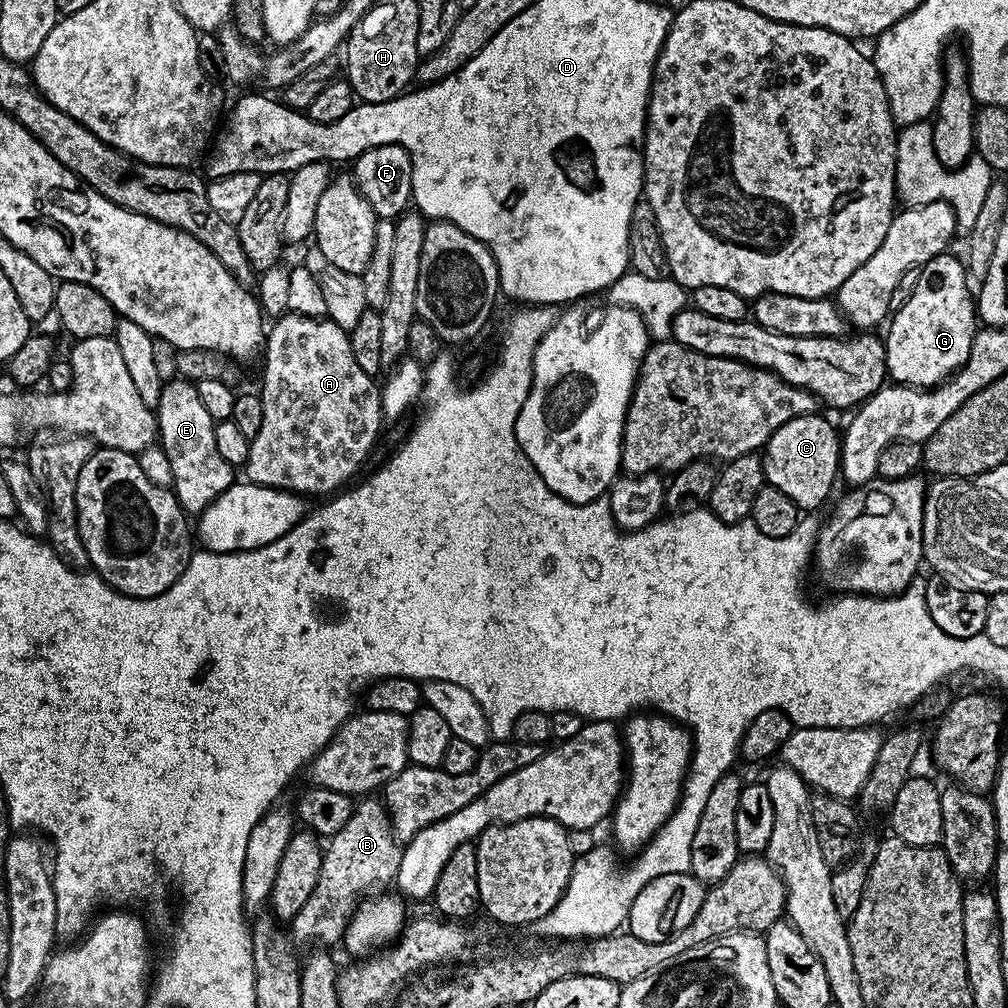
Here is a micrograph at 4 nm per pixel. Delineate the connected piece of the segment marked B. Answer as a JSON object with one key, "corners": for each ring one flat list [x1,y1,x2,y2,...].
{"corners":[[361,799,353,807,352,816,346,826,342,826,342,830,338,830,338,834,334,834,327,841,323,849,324,857,318,882,314,882,310,898,306,898,306,906,302,906,302,910,298,910,298,914,290,922,291,939,297,945,308,944,311,940,317,940,320,943,317,945,320,946,339,945,343,941,345,930,348,929,352,913,362,898,377,890,387,889,384,887,395,881,401,851,401,845,392,832,392,823,383,799]]}

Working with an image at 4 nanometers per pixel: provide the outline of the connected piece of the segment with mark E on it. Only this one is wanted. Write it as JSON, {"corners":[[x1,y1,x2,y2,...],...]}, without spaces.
{"corners":[[181,378,167,381,154,413,159,447,163,448,166,458,170,458,172,488,176,501,185,513,199,514,206,511,207,507,234,483,234,468,226,462,226,458,218,454,218,446,214,446,216,424,210,418,206,406,202,406,196,384]]}

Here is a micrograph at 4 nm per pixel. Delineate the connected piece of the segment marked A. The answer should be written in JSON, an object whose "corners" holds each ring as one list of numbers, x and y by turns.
{"corners":[[288,312,275,321,276,324,267,329,266,343,262,348,262,361,264,360,264,385,258,388,258,395,262,402,262,430,250,441,250,454,246,471,247,479,254,484,261,484,264,487,280,488,282,491,299,493,301,497,324,496,343,489,349,483,348,479,359,470,368,456,368,451,376,444,376,435,380,432,380,420,382,421,382,392,376,388,376,380,354,362,354,350,350,350,348,333,343,332,333,320,319,316,300,316,296,312]]}

